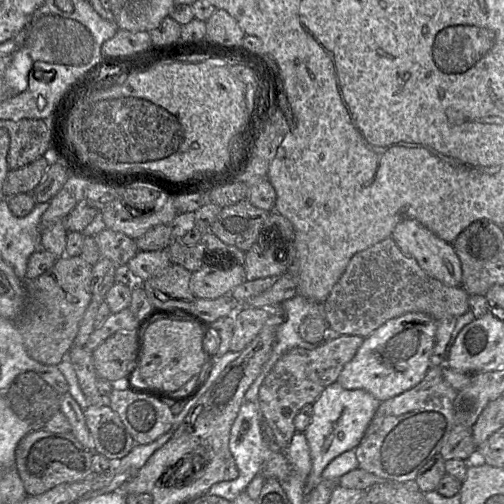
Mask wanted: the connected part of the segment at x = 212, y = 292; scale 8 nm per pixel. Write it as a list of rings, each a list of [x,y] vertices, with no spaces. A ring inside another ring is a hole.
[[[205,259],[205,264],[198,271],[192,272],[190,278],[190,289],[196,298],[204,298],[204,299],[215,299],[222,297],[224,295],[230,294],[232,289],[236,286],[242,284],[245,280],[245,269],[242,265],[228,259],[227,261],[220,259],[220,265],[216,265],[215,263],[209,266],[209,262]]]

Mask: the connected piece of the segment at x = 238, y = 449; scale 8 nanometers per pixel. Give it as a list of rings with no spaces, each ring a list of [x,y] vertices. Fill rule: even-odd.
[[[244,400],[238,415],[231,427],[229,450],[235,460],[239,475],[237,478],[213,484],[208,489],[208,494],[223,497],[229,501],[235,499],[246,490],[247,485],[257,474],[264,478],[274,477],[280,483],[290,474],[290,464],[281,449],[276,444],[274,433],[268,422],[260,422],[260,408],[258,402]]]

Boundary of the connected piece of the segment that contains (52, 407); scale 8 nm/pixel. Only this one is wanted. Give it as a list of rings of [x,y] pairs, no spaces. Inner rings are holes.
[[[35,371],[20,373],[1,393],[13,412],[34,430],[43,429],[55,413],[61,412],[61,394]]]

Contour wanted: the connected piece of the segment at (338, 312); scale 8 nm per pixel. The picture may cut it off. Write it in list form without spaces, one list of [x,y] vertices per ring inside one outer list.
[[[390,237],[355,254],[323,304],[327,323],[332,331],[363,338],[371,335],[388,320],[406,313],[422,312],[430,315],[437,324],[431,365],[446,367],[449,351],[454,344],[450,337],[458,318],[470,310],[469,296],[462,286],[447,286],[430,276],[414,258],[405,255]]]

